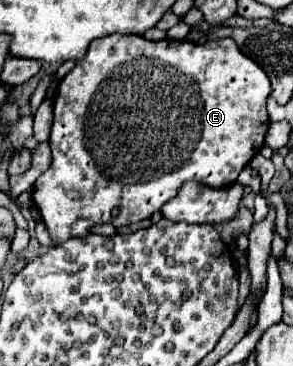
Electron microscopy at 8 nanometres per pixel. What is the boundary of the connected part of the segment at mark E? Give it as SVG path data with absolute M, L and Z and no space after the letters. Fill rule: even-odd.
M111 34L99 40L93 40L89 44L89 50L83 60L77 62L77 66L61 80L57 94L55 94L55 120L51 126L49 146L53 152L53 164L49 170L45 170L35 186L33 186L33 202L51 234L53 244L61 244L73 236L87 236L89 228L93 224L113 224L115 228L127 226L131 222L141 222L145 218L151 218L153 212L157 212L167 200L171 200L179 186L187 180L197 180L201 184L207 184L211 188L223 188L237 180L239 172L249 164L249 160L261 150L265 142L265 134L269 128L269 116L267 116L267 96L271 92L271 82L265 76L265 72L249 60L233 40L207 40L205 44L193 44L187 40L143 40L143 36L121 36ZM119 208L119 214L113 218L111 210Z

